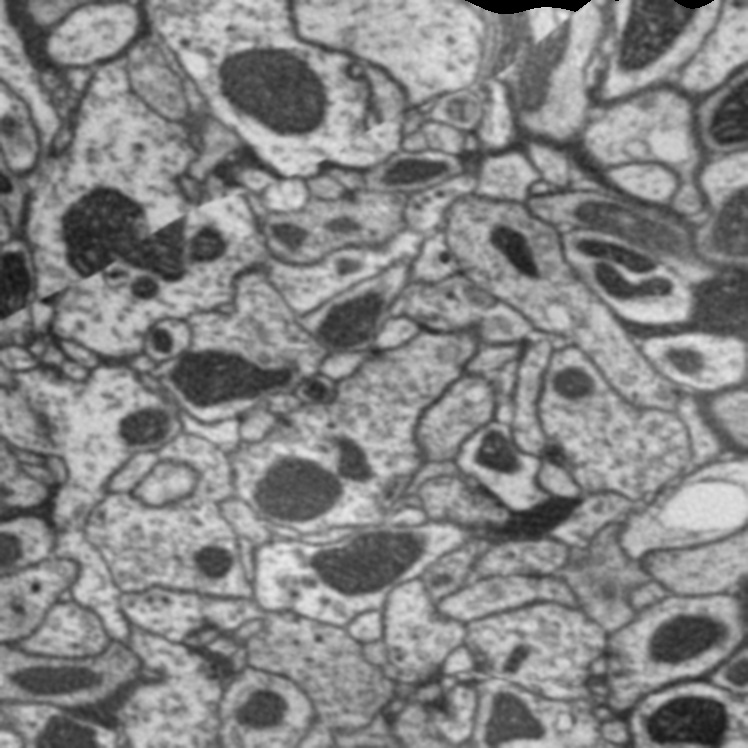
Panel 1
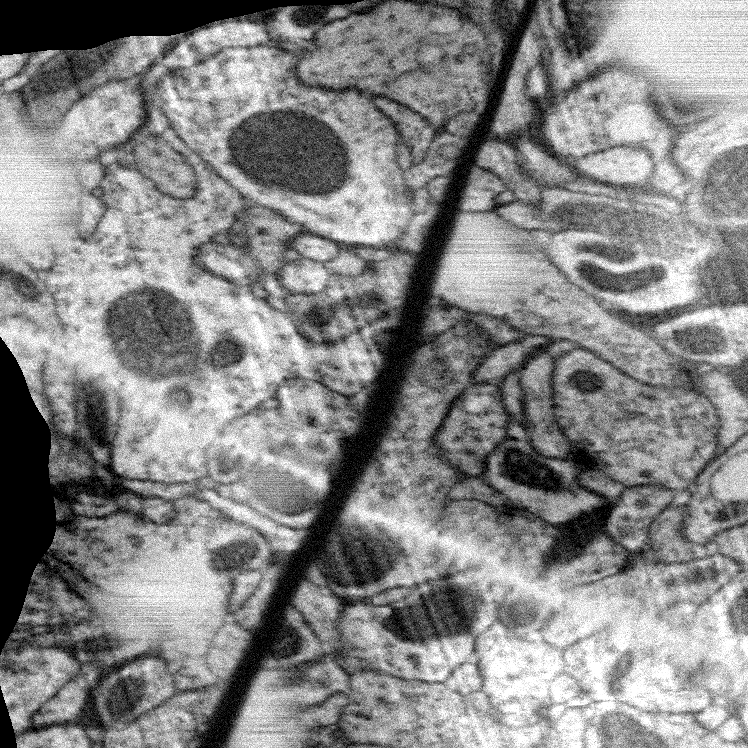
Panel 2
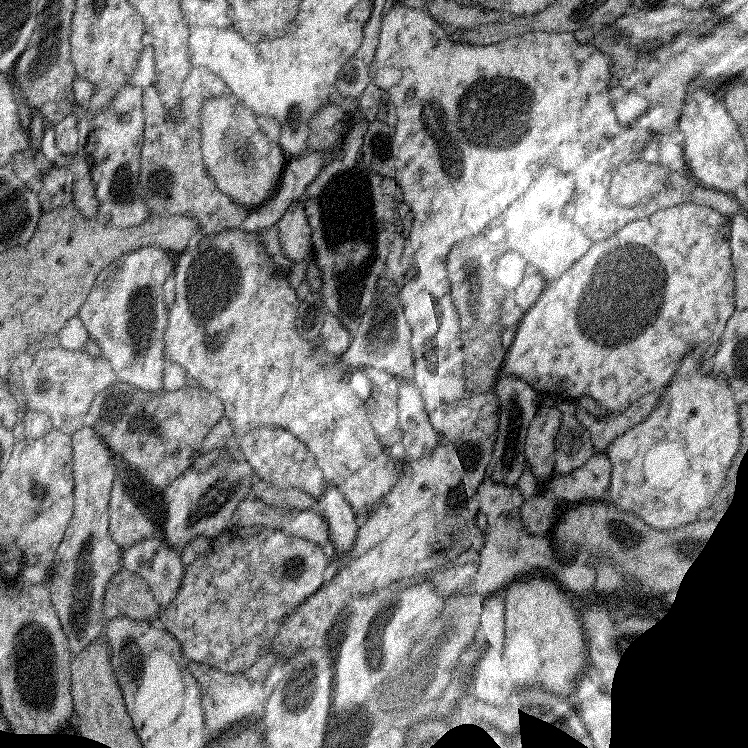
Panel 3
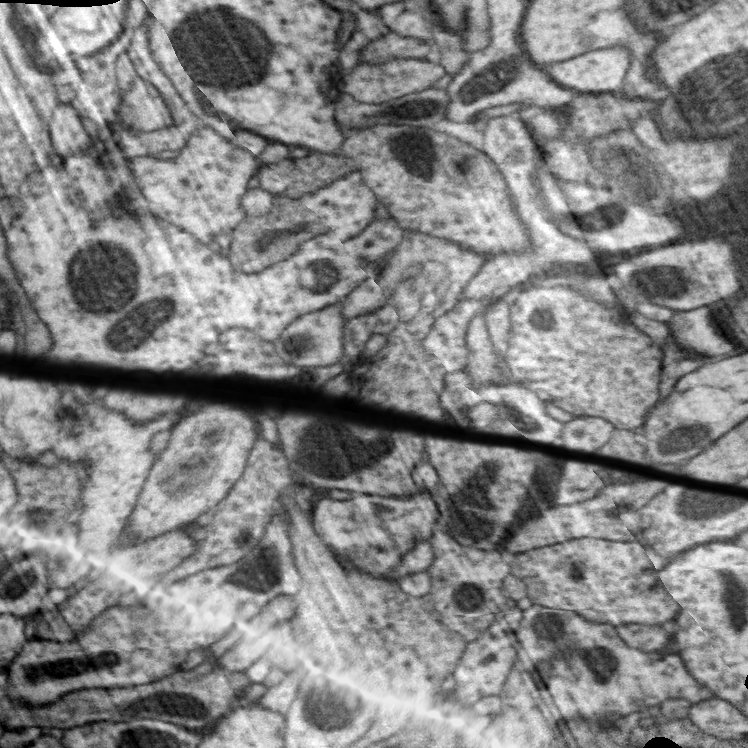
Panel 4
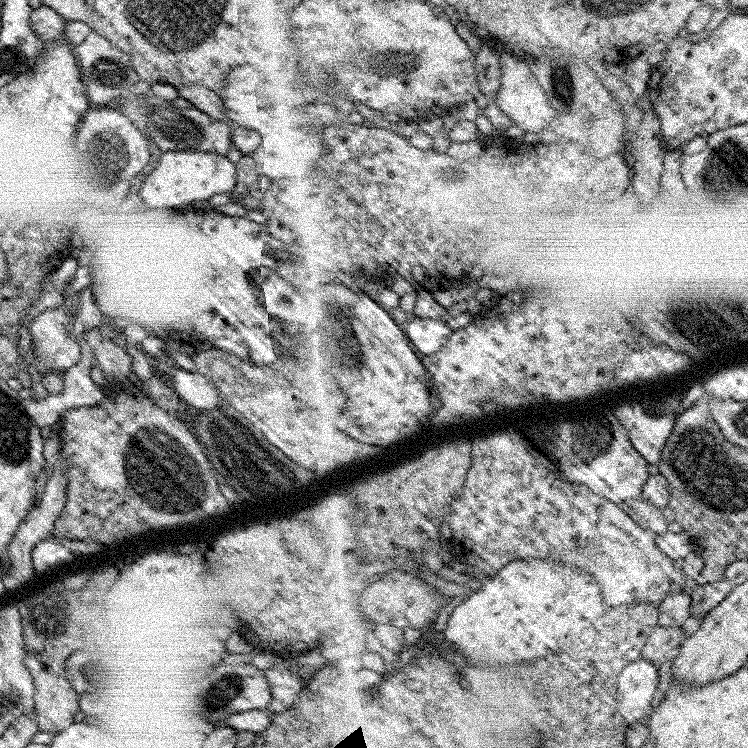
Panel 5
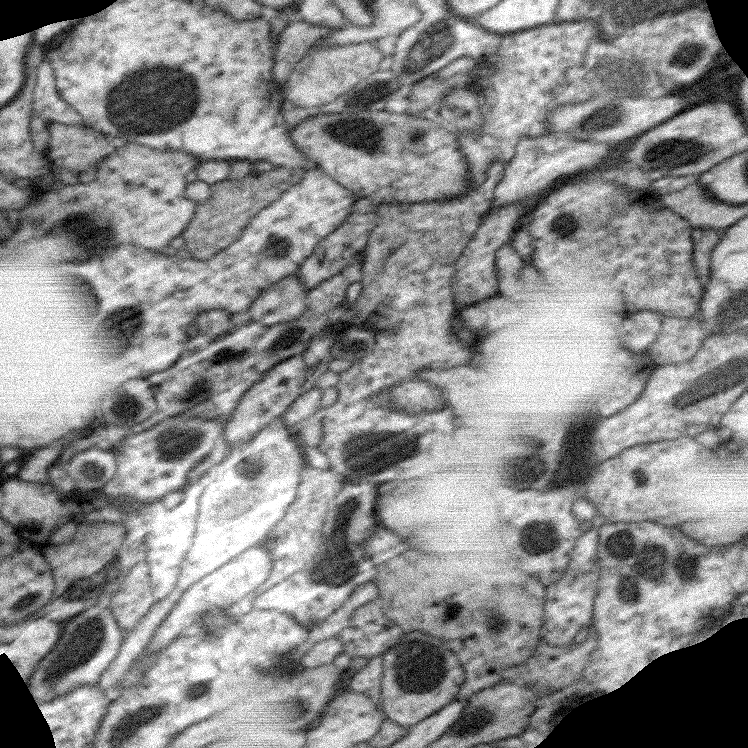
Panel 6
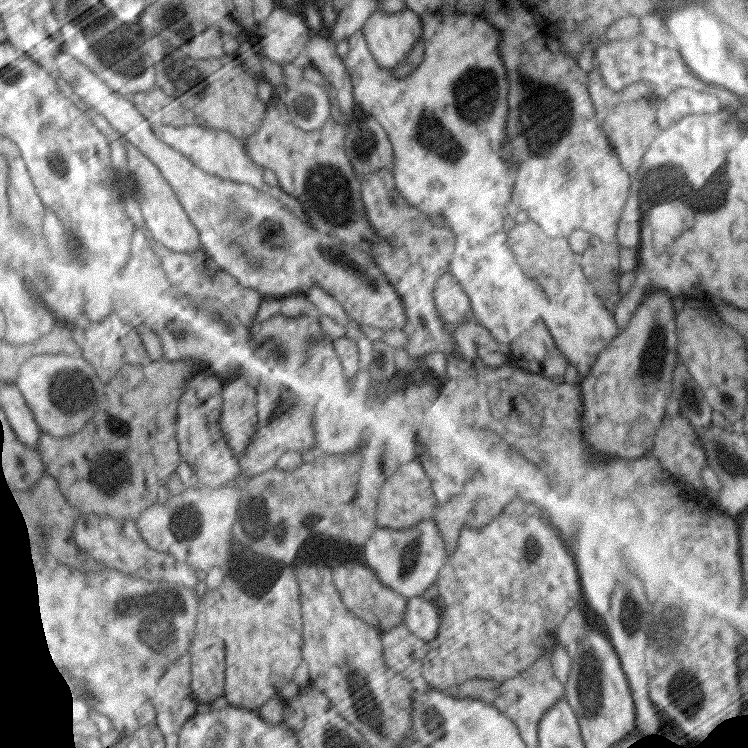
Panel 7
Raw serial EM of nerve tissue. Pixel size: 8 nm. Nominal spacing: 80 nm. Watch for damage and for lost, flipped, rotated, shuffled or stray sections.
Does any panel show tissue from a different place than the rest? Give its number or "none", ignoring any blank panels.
5

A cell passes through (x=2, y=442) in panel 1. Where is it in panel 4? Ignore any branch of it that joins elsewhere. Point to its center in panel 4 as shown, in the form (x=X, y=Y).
(x=47, y=502)

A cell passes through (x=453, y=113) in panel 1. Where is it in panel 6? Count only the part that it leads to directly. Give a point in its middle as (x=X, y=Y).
(x=394, y=11)

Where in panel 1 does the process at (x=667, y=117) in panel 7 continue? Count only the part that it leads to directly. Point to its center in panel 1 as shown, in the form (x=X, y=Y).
(x=106, y=216)

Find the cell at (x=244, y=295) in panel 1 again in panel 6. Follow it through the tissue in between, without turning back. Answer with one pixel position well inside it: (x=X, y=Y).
(x=233, y=352)

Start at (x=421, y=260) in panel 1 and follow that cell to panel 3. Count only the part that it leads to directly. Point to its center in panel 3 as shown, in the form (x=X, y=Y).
(x=418, y=439)

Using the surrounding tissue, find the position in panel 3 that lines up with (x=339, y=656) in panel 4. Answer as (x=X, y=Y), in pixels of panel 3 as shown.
(x=30, y=248)

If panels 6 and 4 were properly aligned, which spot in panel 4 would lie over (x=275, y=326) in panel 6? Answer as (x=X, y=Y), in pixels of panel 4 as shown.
(x=295, y=364)

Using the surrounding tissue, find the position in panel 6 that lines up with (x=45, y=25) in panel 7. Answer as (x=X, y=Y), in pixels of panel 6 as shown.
(x=65, y=713)

